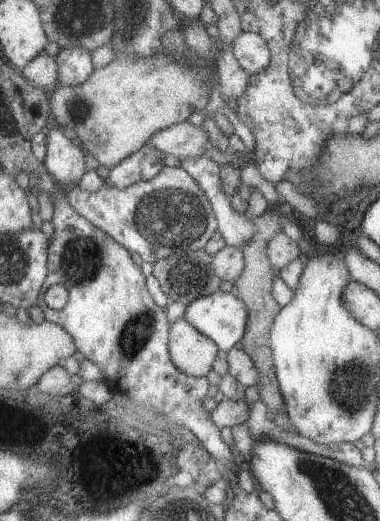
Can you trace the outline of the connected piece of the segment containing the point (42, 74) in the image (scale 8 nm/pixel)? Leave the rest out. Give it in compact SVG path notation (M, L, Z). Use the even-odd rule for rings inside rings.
M45 53L38 55L21 72L35 87L45 88L50 92L61 87L56 57L51 57Z

